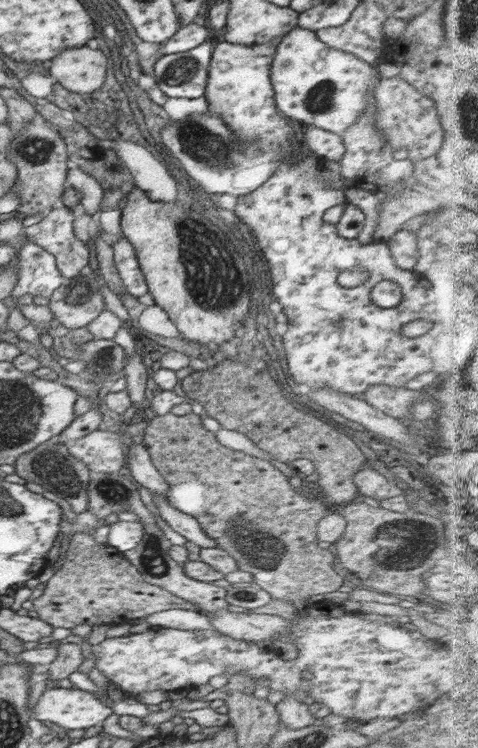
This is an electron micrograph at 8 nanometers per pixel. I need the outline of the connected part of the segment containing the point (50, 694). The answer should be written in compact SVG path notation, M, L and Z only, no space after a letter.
M76 686L48 688L30 713L42 724L57 724L67 731L90 728L113 714L112 707L104 705L99 696Z

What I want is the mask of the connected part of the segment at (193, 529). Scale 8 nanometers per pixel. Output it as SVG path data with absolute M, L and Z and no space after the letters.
M152 493L152 499L158 507L160 516L170 525L178 534L181 534L190 542L194 542L201 547L216 547L216 539L210 537L202 525L195 519L189 517L184 512L180 512L170 501Z

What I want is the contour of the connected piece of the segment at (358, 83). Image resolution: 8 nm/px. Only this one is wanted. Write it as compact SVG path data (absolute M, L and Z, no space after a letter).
M296 26L278 43L270 78L275 92L275 104L282 116L297 126L312 125L341 135L358 119L358 115L366 111L368 87L376 83L378 74L378 69L374 68L372 63L364 62L350 52L330 48L316 36L314 31Z

